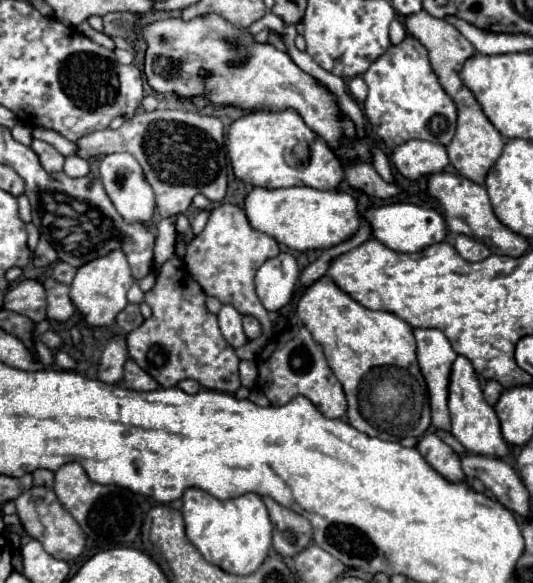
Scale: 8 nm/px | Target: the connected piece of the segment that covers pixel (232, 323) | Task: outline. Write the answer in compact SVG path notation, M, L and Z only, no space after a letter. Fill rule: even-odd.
M224 305L220 309L218 323L220 323L220 331L222 331L224 339L228 341L228 345L242 347L248 341L248 337L244 335L244 329L242 329L242 315L232 305Z

